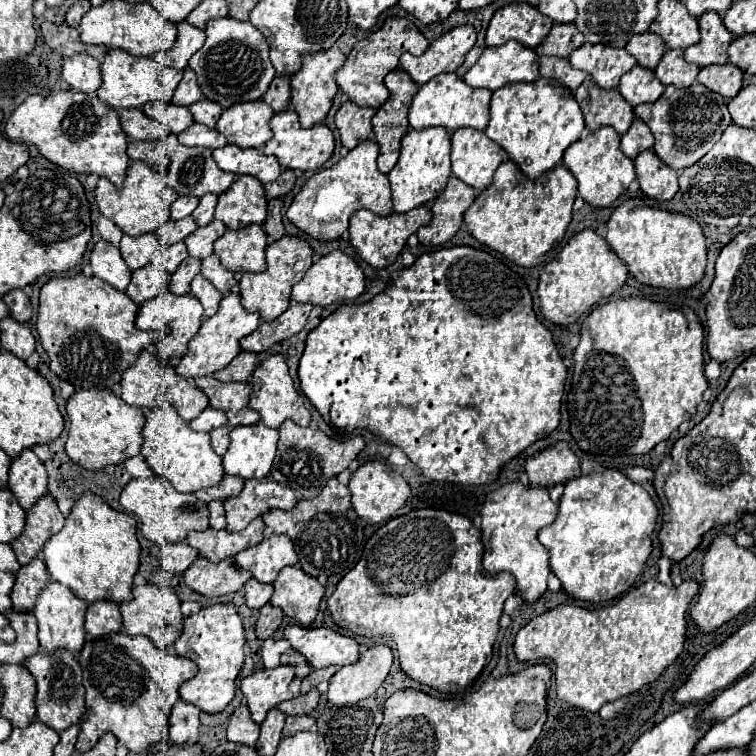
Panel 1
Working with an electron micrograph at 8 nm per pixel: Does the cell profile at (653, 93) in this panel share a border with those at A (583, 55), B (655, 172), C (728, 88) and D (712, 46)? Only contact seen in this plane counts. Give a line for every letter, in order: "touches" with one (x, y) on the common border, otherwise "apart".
A: touches (624, 73)
B: apart
C: apart
D: apart

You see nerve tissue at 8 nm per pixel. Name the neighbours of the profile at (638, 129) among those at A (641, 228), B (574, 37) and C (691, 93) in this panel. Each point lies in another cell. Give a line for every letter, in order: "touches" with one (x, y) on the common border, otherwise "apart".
A: apart
B: apart
C: touches (648, 128)

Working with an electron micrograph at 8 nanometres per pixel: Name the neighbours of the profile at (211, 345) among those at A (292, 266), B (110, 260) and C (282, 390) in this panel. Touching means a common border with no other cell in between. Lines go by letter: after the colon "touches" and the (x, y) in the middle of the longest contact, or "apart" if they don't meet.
A: touches (248, 310)
B: apart
C: apart

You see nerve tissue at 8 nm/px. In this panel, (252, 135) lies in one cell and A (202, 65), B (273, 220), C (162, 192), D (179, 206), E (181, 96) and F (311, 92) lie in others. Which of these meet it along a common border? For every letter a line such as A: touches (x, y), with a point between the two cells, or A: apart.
A: touches (242, 102)
B: apart
C: apart
D: apart
E: apart
F: apart

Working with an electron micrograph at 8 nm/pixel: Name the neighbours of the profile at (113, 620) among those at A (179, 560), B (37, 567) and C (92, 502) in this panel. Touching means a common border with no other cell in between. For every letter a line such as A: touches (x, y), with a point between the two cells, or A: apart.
A: apart
B: apart
C: touches (104, 600)

